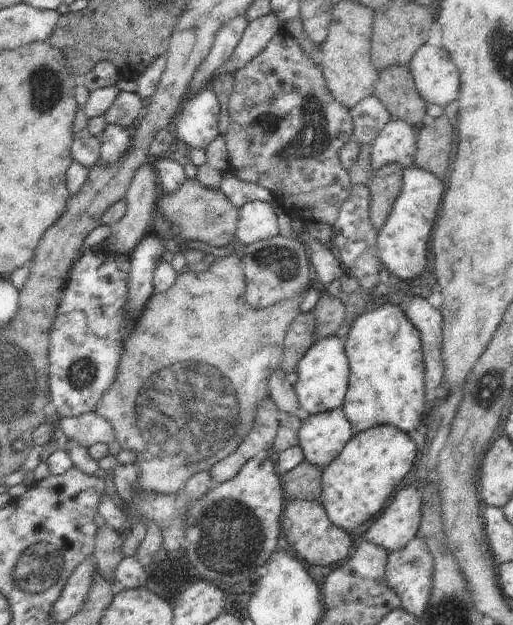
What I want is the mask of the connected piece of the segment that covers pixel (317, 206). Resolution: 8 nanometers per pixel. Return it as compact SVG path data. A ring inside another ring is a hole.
M281 28L263 52L233 76L233 91L227 108L230 116L226 132L229 172L239 180L257 183L271 191L290 220L323 221L331 226L353 186L349 171L341 166L340 150L350 140L354 122L350 110L339 104L327 88L321 65L317 66L317 62L301 50L291 34Z

